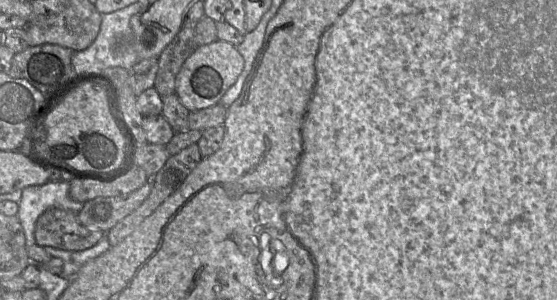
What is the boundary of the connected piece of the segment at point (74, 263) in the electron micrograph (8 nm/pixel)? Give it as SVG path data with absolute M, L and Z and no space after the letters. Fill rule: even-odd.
M104 234L96 245L86 250L67 251L51 246L46 246L44 249L52 258L60 258L63 261L64 268L60 276L71 282L86 262L101 256L107 252L110 247L111 245L109 244L107 234Z

